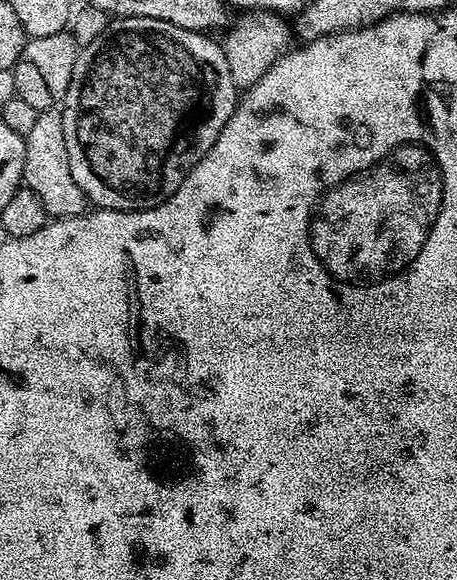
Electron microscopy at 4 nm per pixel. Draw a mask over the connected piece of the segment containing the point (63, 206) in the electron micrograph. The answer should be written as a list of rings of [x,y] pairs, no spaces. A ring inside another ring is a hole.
[[[59,107],[38,111],[38,118],[30,134],[24,137],[24,178],[23,183],[31,192],[42,198],[42,206],[49,217],[80,216],[86,210],[84,191],[74,182],[70,174],[70,158],[66,154],[66,130],[64,114]]]

